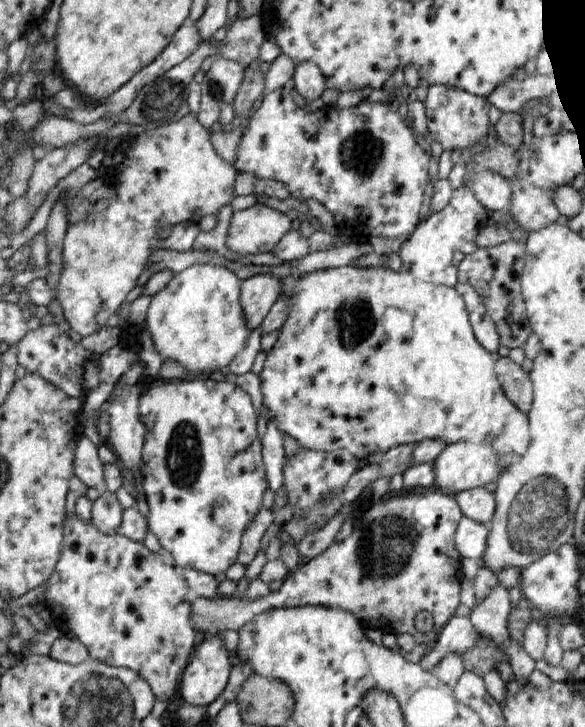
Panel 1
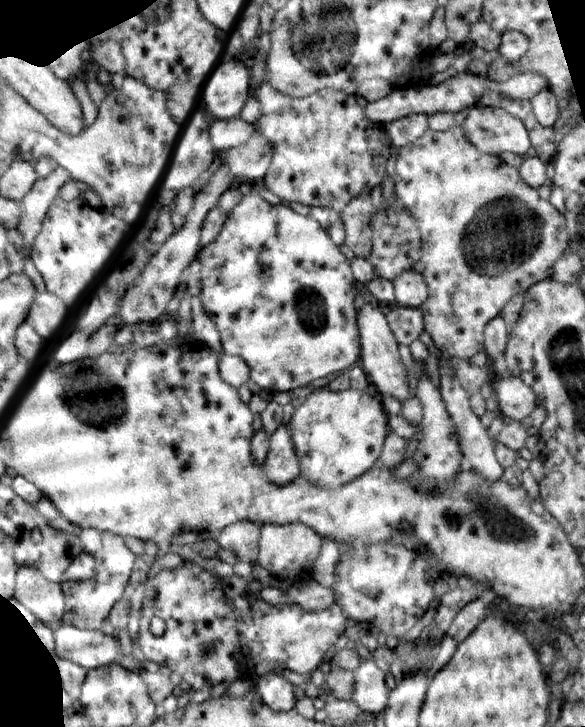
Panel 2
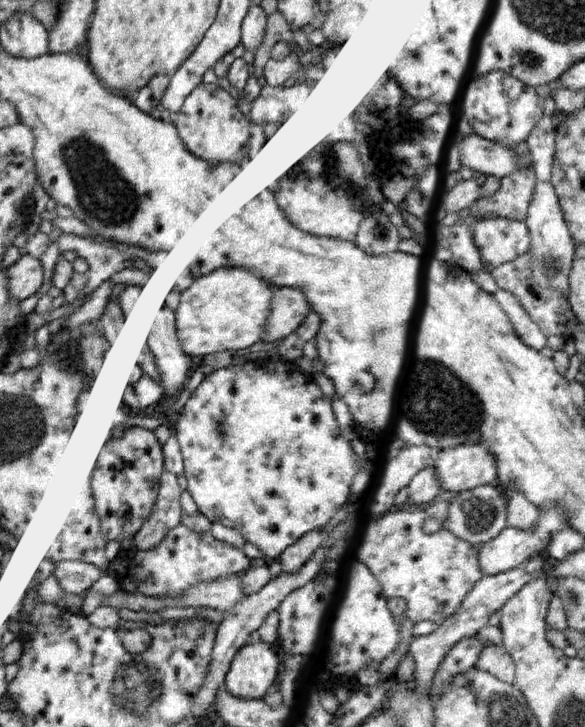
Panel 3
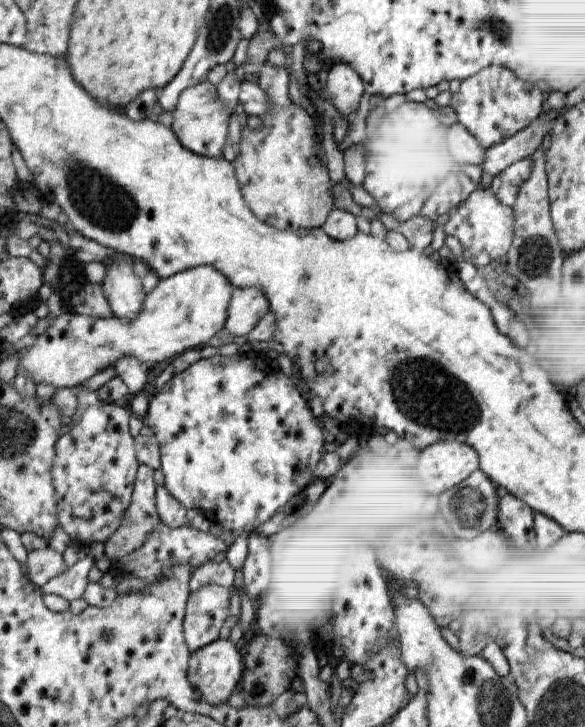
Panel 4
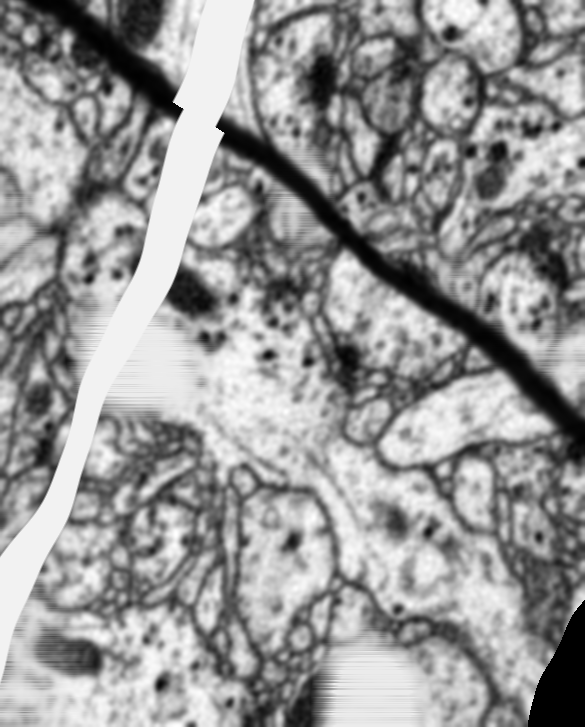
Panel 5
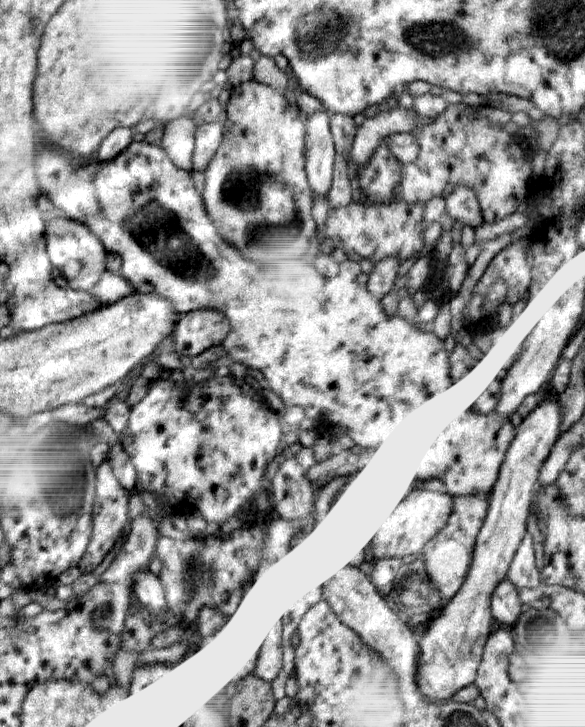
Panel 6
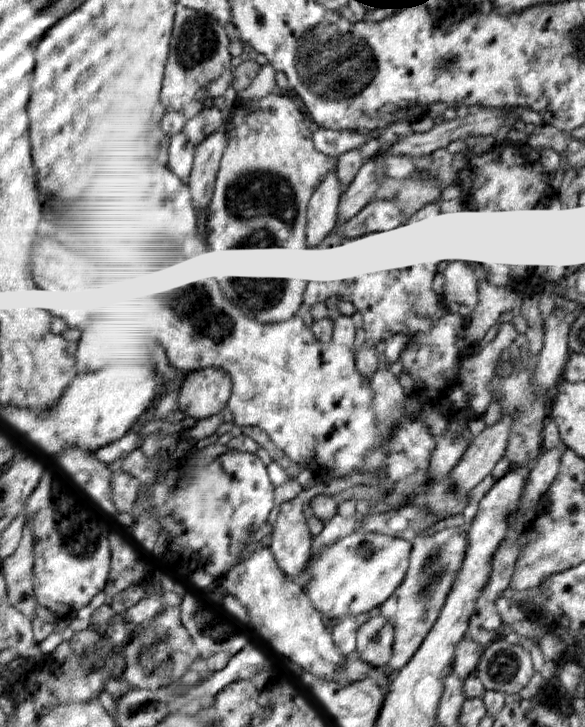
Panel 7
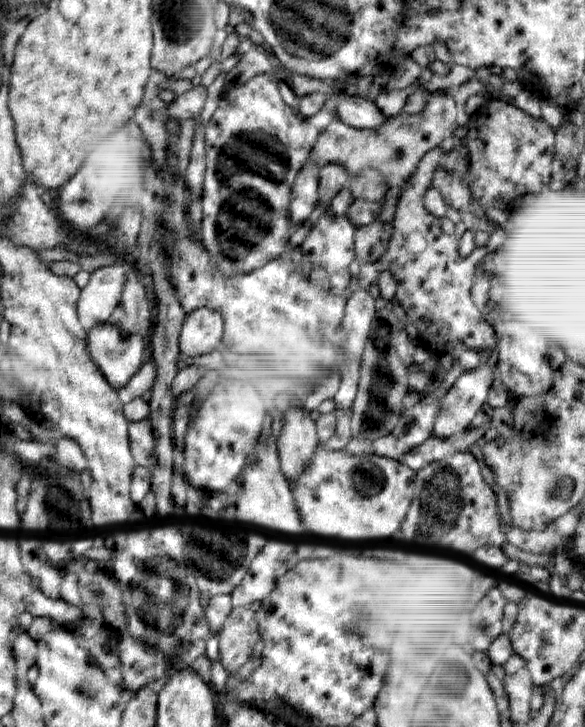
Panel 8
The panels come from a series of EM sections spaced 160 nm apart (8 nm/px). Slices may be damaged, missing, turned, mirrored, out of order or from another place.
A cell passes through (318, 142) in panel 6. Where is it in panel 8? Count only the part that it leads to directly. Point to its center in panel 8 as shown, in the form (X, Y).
(304, 196)

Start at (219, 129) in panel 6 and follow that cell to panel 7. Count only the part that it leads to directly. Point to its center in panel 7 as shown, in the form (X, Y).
(209, 156)

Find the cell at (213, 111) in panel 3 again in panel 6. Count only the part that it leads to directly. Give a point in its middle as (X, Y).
(177, 142)

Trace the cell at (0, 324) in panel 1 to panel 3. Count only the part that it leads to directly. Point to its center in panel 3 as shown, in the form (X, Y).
(27, 275)

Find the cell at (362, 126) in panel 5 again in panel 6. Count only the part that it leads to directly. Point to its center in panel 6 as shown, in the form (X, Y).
(269, 666)

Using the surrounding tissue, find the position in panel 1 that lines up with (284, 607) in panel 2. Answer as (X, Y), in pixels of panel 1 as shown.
(269, 172)

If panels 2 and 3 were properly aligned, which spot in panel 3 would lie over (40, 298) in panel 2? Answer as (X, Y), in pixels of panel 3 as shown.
(498, 538)

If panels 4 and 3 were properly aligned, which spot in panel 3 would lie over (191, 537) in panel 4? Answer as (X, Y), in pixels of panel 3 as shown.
(213, 546)

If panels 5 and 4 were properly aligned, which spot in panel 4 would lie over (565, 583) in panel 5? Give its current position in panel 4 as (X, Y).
(7, 194)

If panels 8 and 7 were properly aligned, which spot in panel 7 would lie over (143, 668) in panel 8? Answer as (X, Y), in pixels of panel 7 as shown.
(128, 725)

